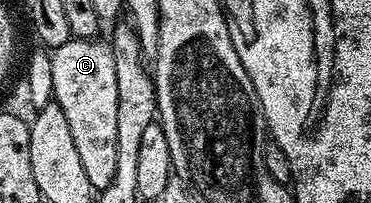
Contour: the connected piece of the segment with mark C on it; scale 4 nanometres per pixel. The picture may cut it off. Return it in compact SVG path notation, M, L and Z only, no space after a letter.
M77 37L61 43L61 47L53 51L52 71L54 100L59 102L65 111L73 139L76 140L77 151L81 154L91 154L83 158L85 173L93 186L105 186L113 179L117 167L117 163L105 163L105 157L99 155L99 85L105 85L105 79L113 79L113 73L117 73L111 46L106 40L90 37Z

